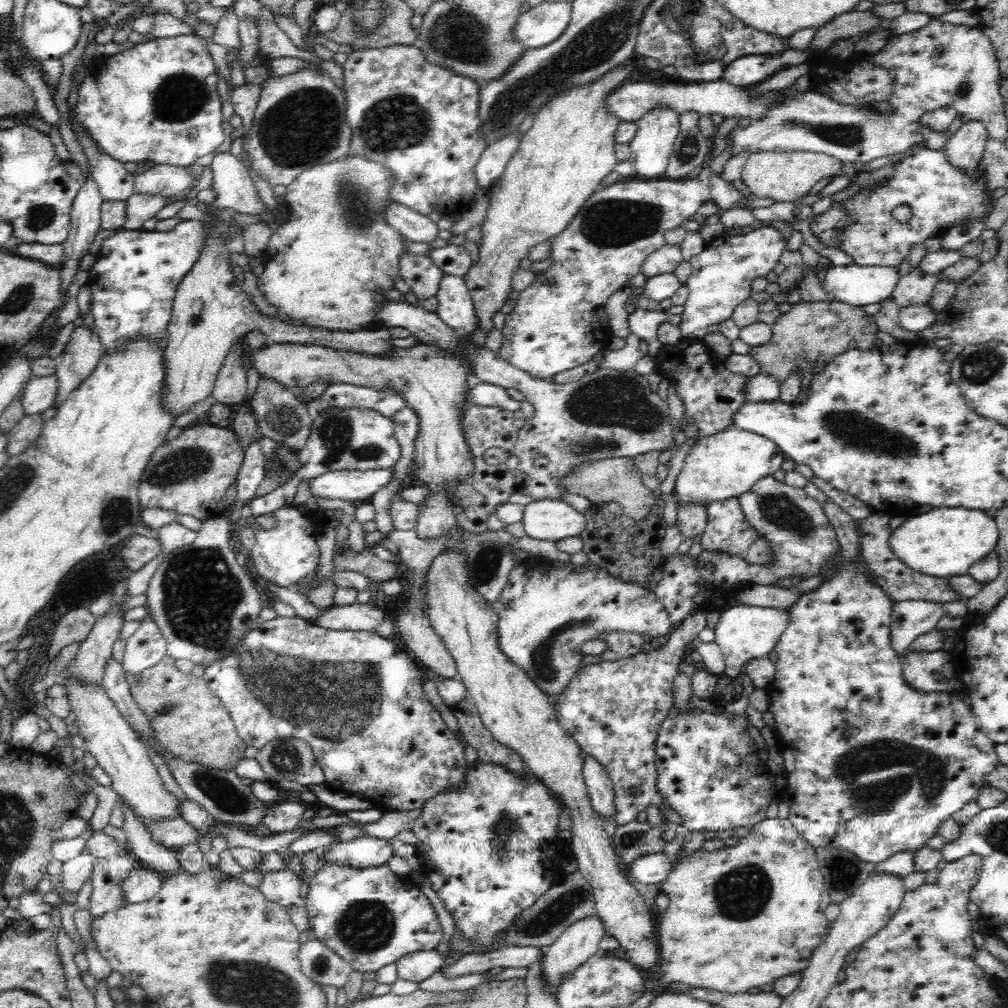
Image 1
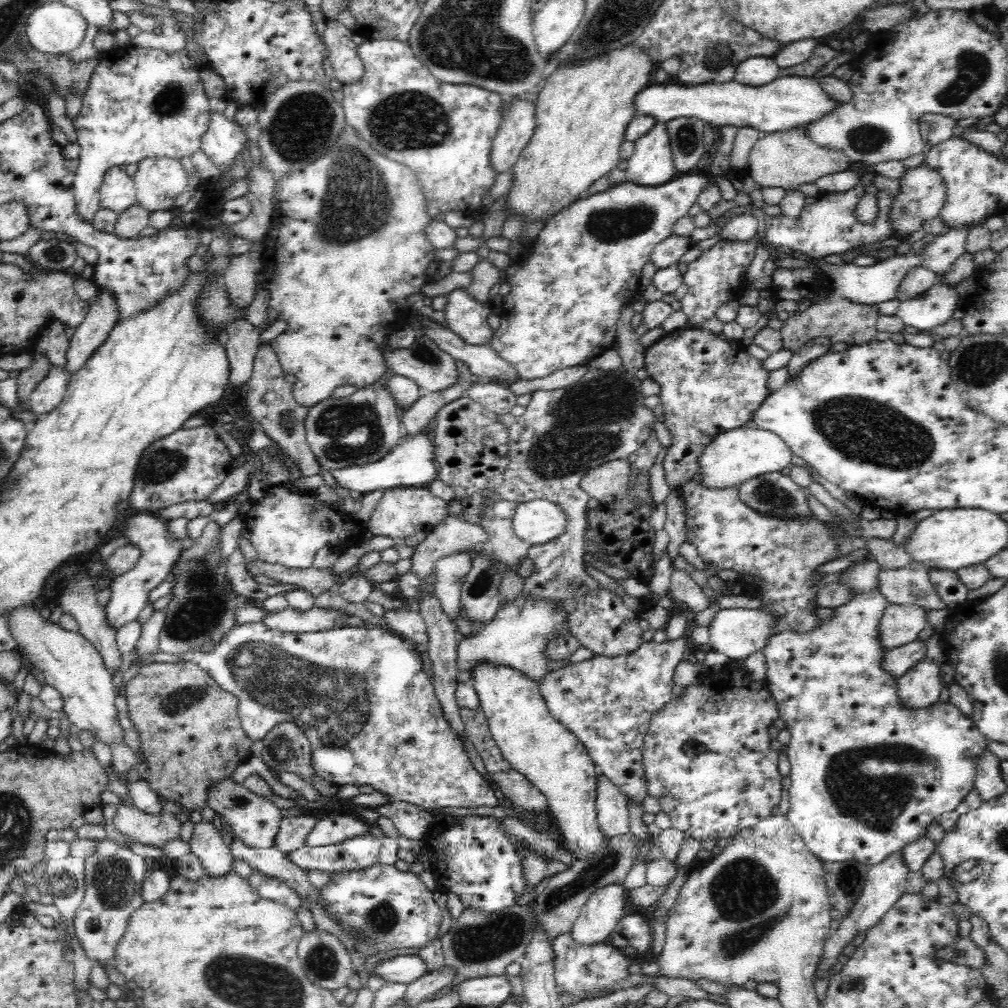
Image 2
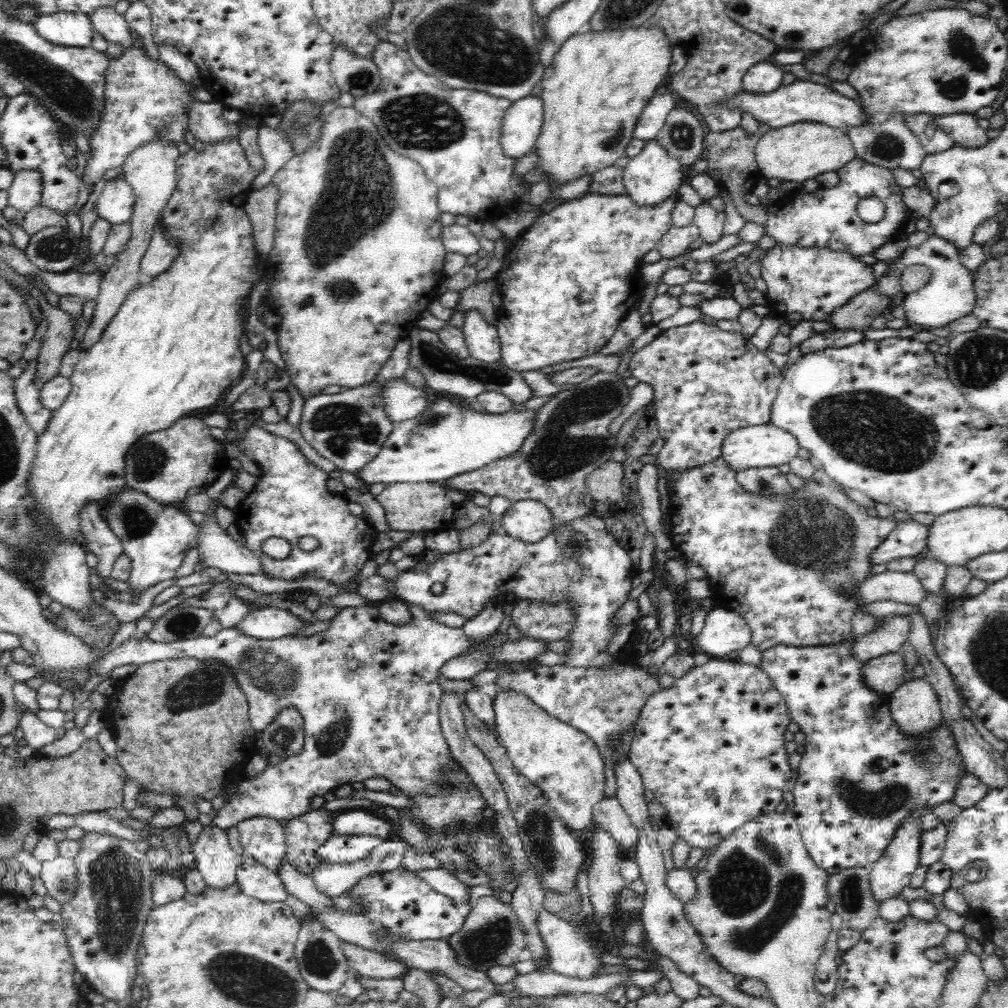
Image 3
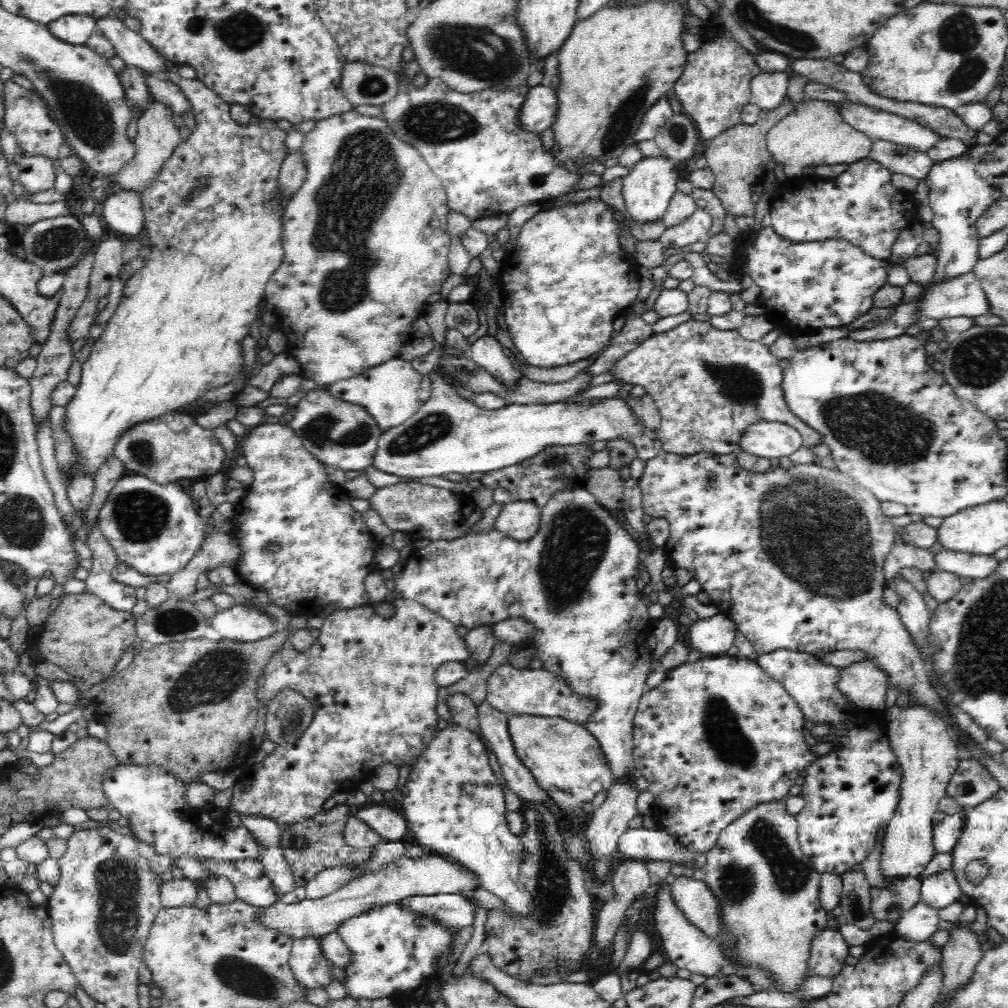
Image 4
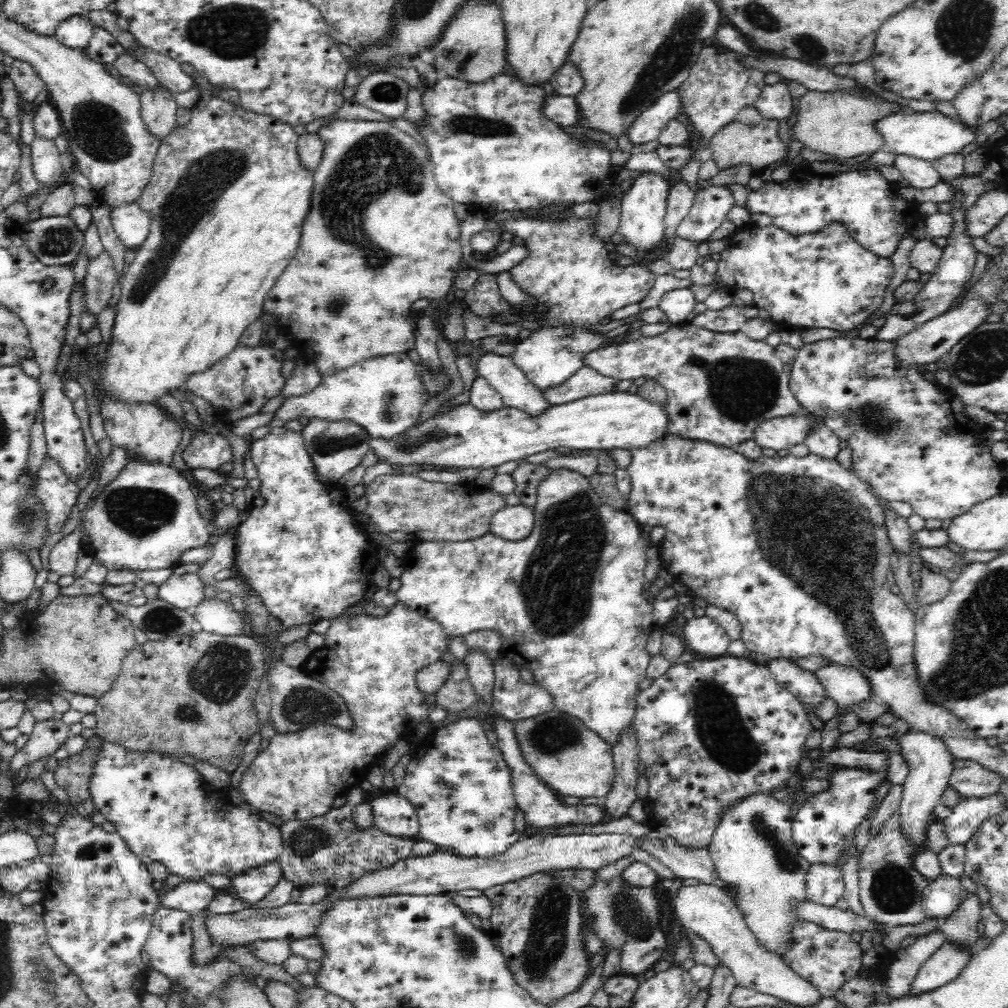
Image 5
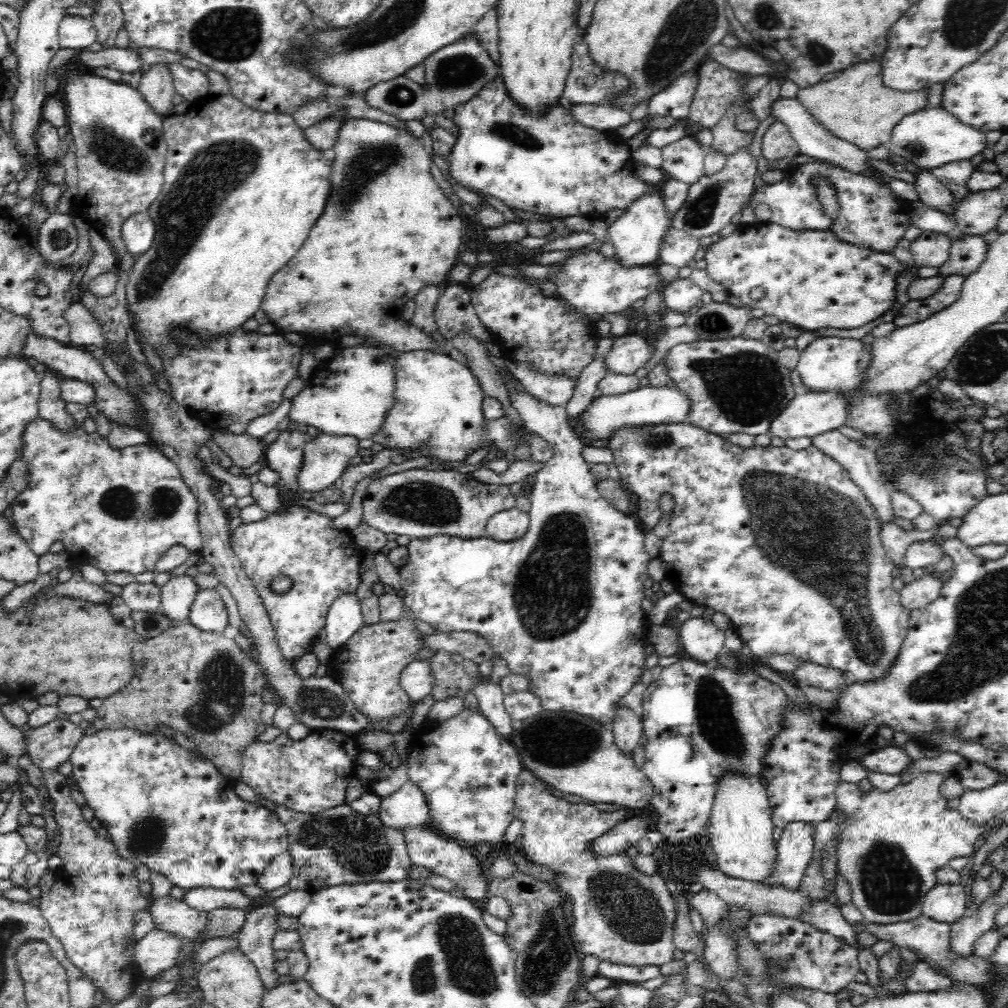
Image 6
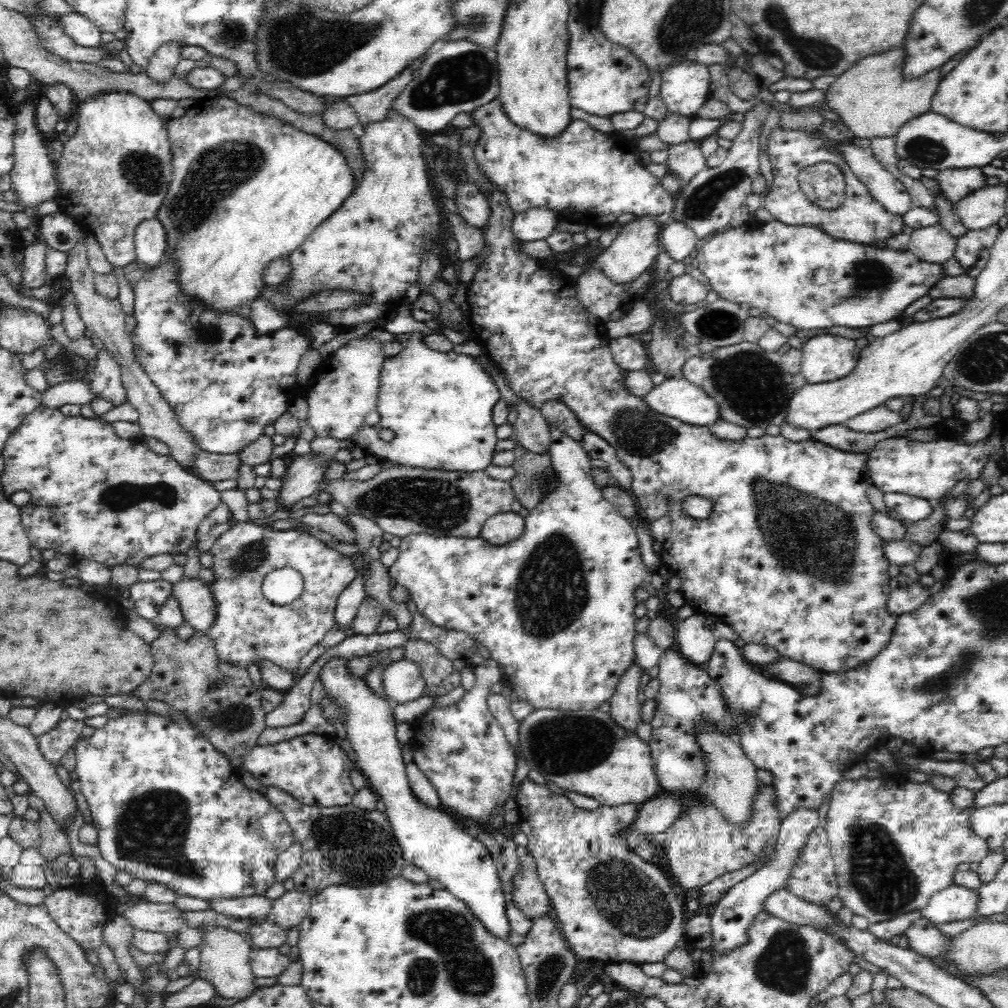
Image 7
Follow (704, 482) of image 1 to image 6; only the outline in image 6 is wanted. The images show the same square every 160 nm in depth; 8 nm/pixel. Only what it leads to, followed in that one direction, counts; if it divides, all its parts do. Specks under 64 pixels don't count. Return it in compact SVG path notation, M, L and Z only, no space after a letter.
M812 392L795 395L785 409L768 424L768 435L782 440L800 437L812 438L829 430L836 430L844 424L847 414L848 399L838 392Z

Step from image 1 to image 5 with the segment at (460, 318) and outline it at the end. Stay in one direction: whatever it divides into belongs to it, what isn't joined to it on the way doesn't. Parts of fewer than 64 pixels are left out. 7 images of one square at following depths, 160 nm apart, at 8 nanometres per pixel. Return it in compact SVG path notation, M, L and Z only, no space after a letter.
M492 351L482 352L477 357L477 372L499 392L505 406L536 416L551 405L511 357Z

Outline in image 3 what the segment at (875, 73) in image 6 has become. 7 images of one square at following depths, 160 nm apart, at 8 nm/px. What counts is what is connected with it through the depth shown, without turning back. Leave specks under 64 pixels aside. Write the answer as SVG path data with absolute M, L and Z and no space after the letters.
M812 122L770 130L754 148L754 159L761 177L766 180L776 178L781 182L803 183L824 172L837 172L855 158L854 147L843 130Z

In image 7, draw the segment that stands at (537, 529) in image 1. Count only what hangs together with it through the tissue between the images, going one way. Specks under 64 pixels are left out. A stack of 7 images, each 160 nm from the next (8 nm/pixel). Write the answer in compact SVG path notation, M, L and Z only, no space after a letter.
M518 512L492 515L485 523L479 538L489 545L504 545L517 540L525 530L525 518Z

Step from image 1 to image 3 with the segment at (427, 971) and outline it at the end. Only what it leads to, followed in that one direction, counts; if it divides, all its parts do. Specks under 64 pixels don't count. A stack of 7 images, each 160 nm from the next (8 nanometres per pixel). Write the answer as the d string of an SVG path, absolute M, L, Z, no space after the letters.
M344 943L343 951L348 959L351 971L359 972L367 978L403 978L408 972L408 966L399 959L388 958L373 950L366 950L354 944Z

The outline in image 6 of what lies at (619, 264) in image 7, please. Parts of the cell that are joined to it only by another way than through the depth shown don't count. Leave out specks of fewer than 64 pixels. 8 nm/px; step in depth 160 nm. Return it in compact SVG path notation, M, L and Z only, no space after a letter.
M660 191L647 193L623 210L623 215L609 225L608 238L616 248L616 258L622 266L646 266L659 258L665 234L673 227Z

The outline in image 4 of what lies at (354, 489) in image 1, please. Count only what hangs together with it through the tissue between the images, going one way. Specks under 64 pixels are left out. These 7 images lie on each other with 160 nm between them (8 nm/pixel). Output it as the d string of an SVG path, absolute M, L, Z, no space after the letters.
M434 370L429 374L432 390L430 398L402 424L389 428L382 433L377 444L377 451L373 458L373 467L399 476L400 478L430 478L430 476L444 476L444 474L474 474L474 472L490 472L514 464L534 456L546 444L580 444L580 442L596 442L596 440L612 440L619 436L636 448L638 456L644 462L661 453L661 440L656 431L650 431L634 419L628 403L613 397L604 399L593 405L582 403L552 404L506 404L498 410L480 408L473 401L468 401L456 393L454 386L446 376Z

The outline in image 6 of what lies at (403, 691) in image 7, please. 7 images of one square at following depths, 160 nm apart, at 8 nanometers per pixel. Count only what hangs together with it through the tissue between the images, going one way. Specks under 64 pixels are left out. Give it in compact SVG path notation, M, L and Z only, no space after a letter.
M427 661L408 664L402 672L401 687L416 704L426 696L430 696L434 685L434 671Z

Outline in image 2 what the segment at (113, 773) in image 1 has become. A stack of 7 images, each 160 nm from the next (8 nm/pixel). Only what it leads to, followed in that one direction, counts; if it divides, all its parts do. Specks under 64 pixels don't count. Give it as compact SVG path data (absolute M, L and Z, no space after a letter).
M32 606L30 608L18 608L16 612L10 614L7 619L10 632L13 633L13 639L17 641L17 650L26 658L27 664L42 671L45 677L44 685L54 687L63 698L63 711L66 714L70 724L74 724L80 730L90 732L94 740L99 740L108 745L109 749L124 741L124 729L118 719L118 709L116 702L116 692L112 685L112 678L105 668L102 656L98 653L97 648L90 644L80 633L65 631L56 623L51 621L44 622L38 611Z

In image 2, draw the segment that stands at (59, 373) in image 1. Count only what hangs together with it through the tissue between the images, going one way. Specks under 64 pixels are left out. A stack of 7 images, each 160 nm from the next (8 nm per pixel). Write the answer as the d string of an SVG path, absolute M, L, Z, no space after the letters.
M108 289L98 290L90 303L91 307L84 320L78 324L75 334L70 338L66 350L64 371L74 376L87 360L102 346L110 332L115 328L116 303Z

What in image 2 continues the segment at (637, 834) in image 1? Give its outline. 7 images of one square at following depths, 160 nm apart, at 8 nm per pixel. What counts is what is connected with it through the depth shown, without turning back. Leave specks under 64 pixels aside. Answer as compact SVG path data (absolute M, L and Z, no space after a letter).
M628 830L624 834L607 838L605 847L597 855L586 860L572 858L570 868L555 874L531 904L514 904L504 911L493 912L492 915L482 915L480 911L466 909L440 937L445 965L457 972L452 984L460 984L471 978L504 975L506 966L520 961L533 934L540 929L544 931L553 952L554 939L570 933L574 920L578 918L592 893L609 884L624 884L628 872L642 852L642 844L638 844L637 838Z

